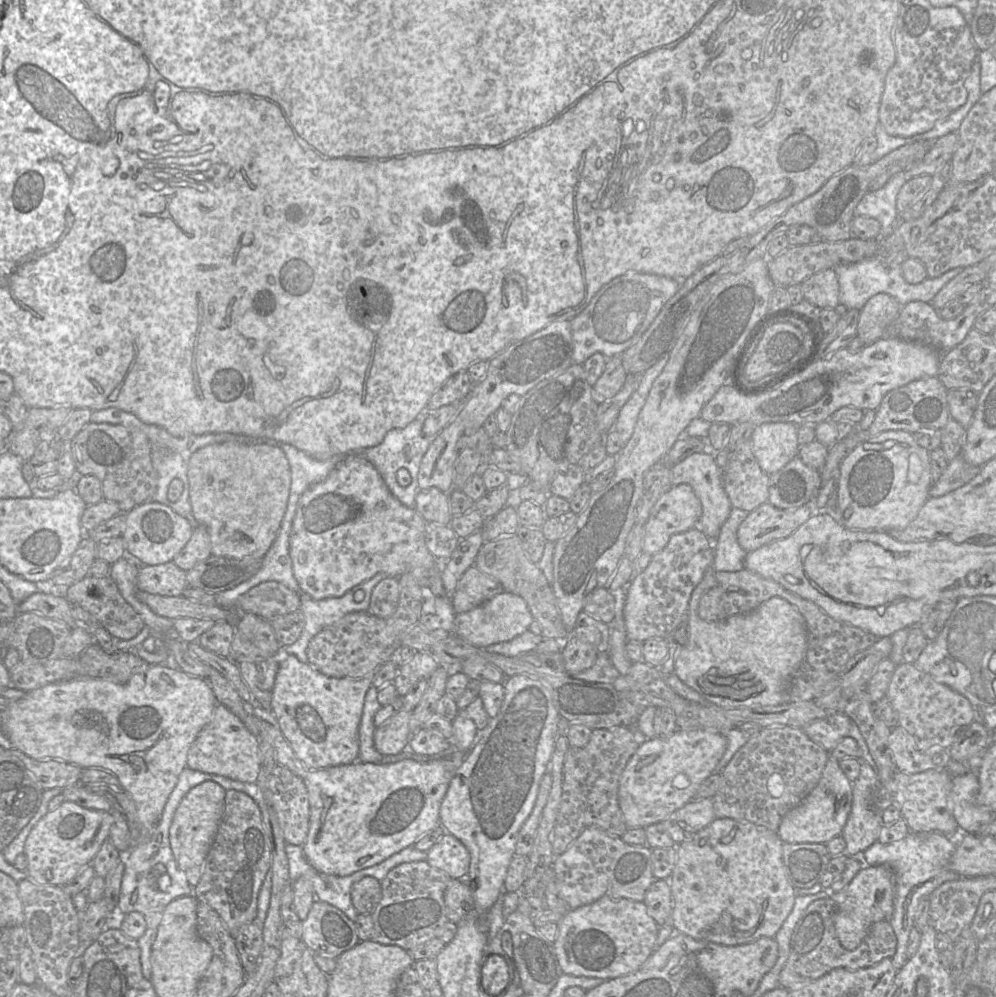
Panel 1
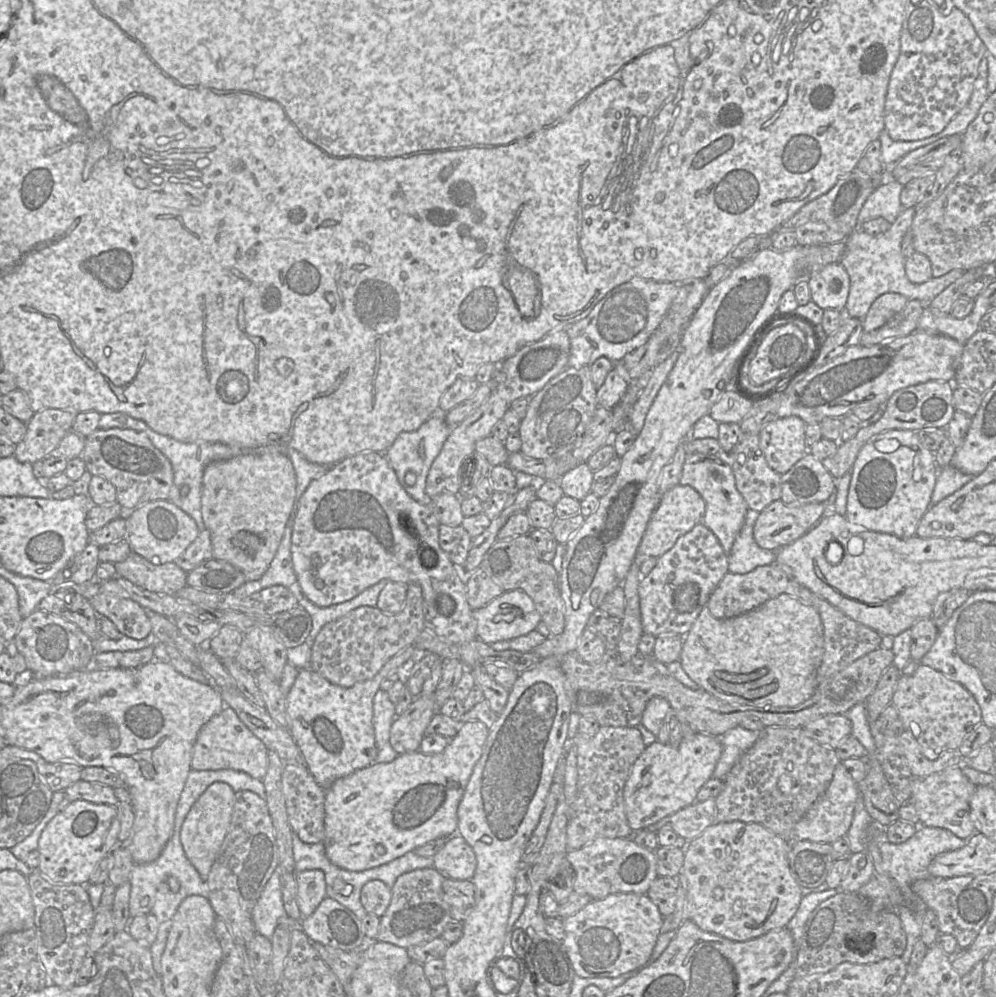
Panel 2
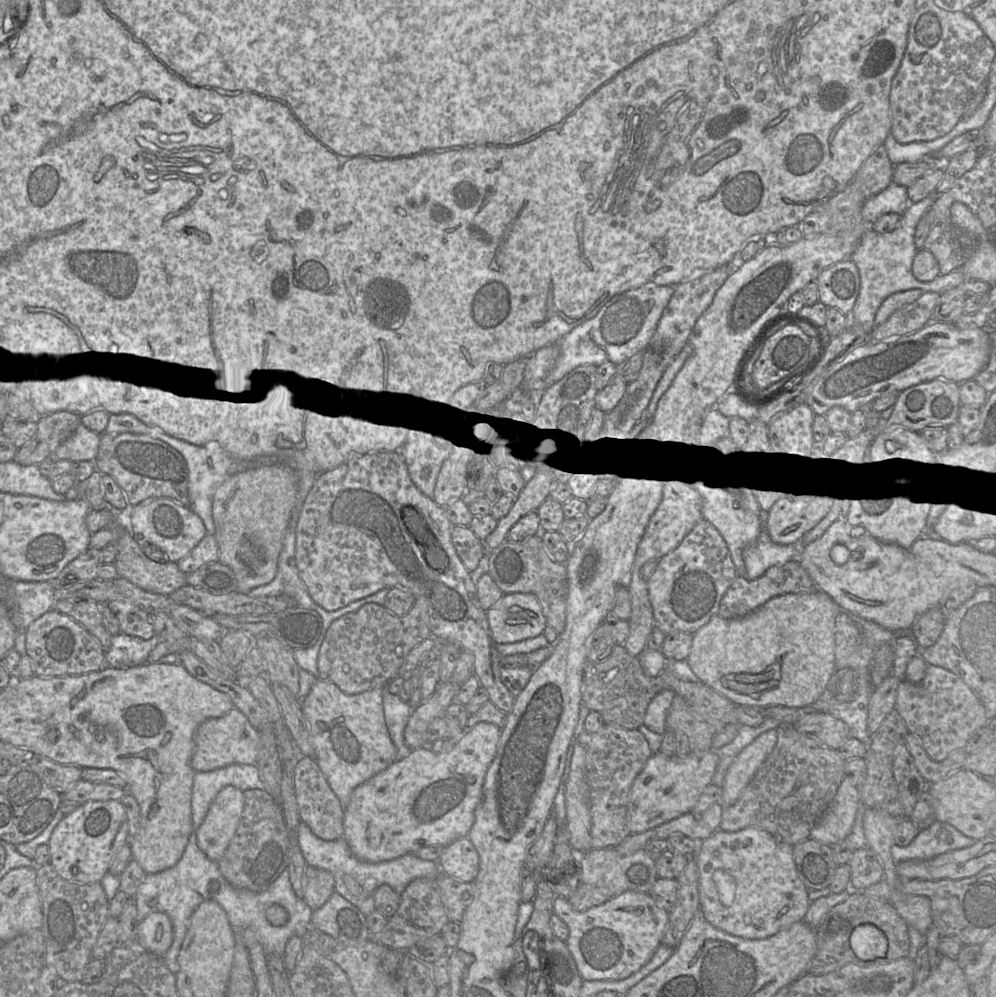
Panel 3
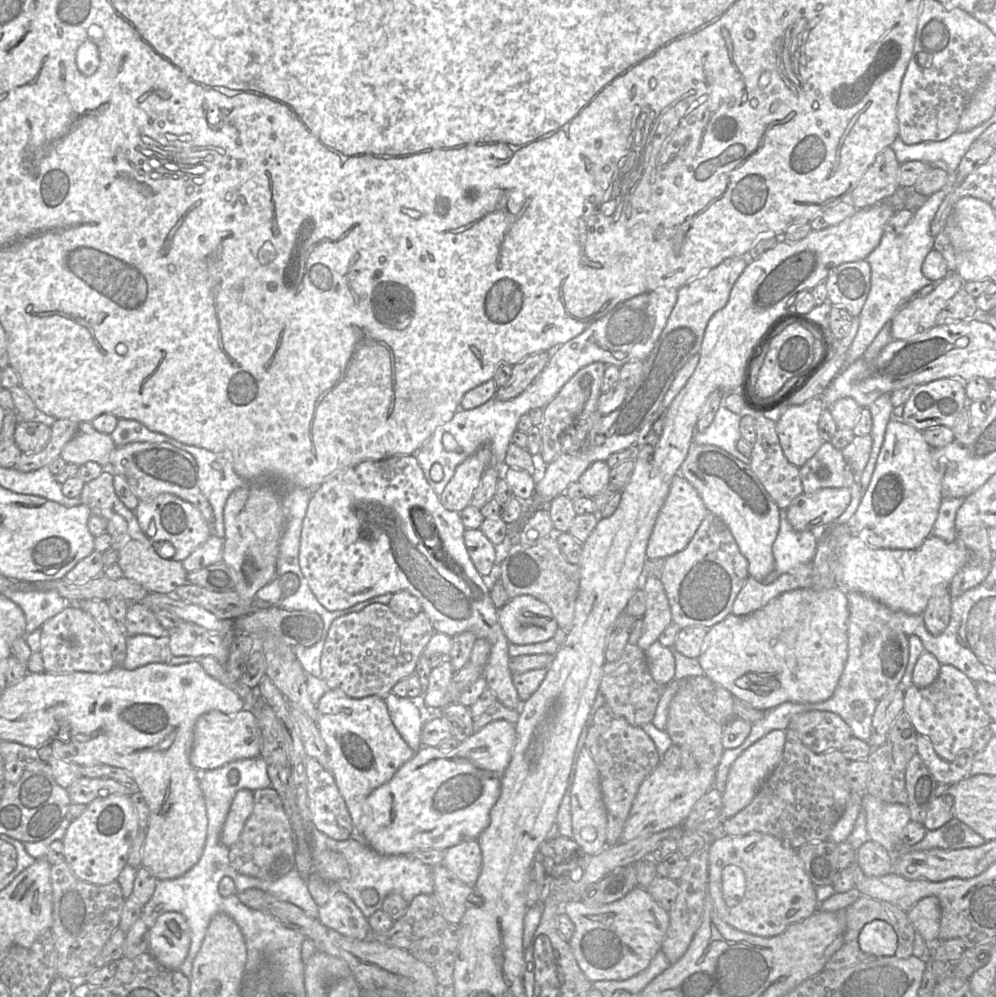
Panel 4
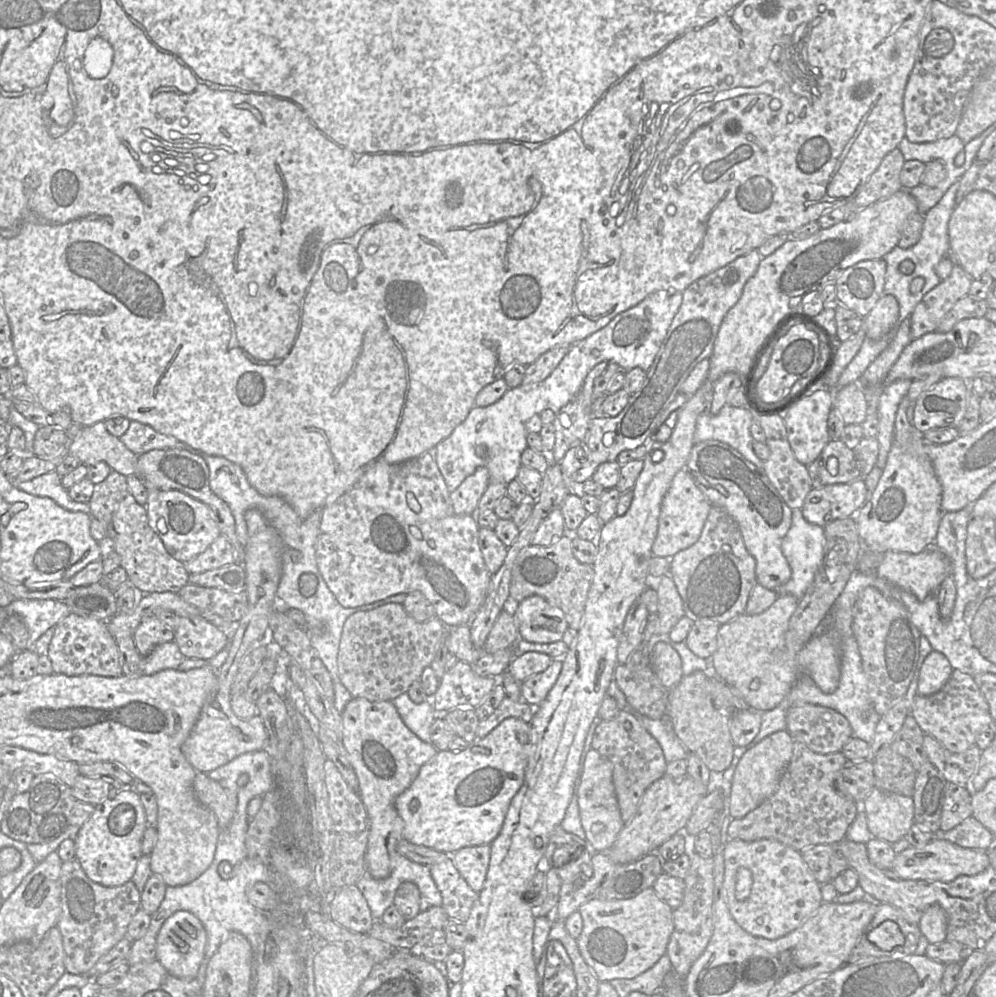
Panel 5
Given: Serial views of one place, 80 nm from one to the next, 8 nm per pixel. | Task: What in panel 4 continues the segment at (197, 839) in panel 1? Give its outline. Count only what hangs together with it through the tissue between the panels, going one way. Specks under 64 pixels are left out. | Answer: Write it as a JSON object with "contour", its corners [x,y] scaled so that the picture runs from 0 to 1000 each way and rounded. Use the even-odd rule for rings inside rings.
{"contour":[[[247,791],[240,792],[233,802],[220,837],[220,843],[223,848],[231,850],[238,843],[253,811],[254,793]]]}

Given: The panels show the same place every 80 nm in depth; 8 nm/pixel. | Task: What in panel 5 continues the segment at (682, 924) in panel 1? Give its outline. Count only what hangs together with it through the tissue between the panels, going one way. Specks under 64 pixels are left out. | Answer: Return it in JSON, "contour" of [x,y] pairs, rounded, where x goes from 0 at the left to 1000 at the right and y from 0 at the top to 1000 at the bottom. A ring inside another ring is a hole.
{"contour":[[[732,842],[726,848],[729,907],[739,926],[756,939],[778,943],[803,930],[825,908],[824,887],[805,861],[804,854],[775,842],[749,845]]]}

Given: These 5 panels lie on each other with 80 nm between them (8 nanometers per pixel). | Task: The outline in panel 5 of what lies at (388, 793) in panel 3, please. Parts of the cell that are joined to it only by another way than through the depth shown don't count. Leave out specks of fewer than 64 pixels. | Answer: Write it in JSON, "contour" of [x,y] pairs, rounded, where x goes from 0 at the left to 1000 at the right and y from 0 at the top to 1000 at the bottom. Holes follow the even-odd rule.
{"contour":[[[517,719],[508,720],[487,739],[479,739],[467,752],[462,754],[441,752],[434,761],[424,768],[413,787],[397,801],[397,810],[406,823],[404,841],[415,847],[425,848],[449,857],[455,857],[459,853],[469,849],[492,848],[502,836],[513,802],[525,786],[527,772],[531,760],[535,757],[536,753],[537,735],[535,734],[533,727],[531,724],[527,724],[526,722]]]}

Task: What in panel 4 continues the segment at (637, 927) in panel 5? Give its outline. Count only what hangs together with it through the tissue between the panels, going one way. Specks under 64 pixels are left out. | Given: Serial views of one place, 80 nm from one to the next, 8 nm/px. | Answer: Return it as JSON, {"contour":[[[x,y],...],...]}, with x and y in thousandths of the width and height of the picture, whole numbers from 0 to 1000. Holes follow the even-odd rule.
{"contour":[[[638,891],[626,901],[600,909],[589,909],[583,904],[565,908],[565,916],[575,925],[577,932],[570,944],[578,965],[588,981],[599,984],[627,984],[648,973],[661,954],[672,929],[672,915],[663,910],[650,892]]]}

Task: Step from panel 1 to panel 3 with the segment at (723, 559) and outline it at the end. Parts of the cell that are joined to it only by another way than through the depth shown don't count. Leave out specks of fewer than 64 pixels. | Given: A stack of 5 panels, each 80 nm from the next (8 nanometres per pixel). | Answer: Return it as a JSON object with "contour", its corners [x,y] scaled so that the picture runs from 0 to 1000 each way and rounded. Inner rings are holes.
{"contour":[[[766,531],[760,542],[746,553],[748,572],[744,578],[759,581],[775,568],[784,568],[800,562],[805,546],[785,547],[777,545]]]}

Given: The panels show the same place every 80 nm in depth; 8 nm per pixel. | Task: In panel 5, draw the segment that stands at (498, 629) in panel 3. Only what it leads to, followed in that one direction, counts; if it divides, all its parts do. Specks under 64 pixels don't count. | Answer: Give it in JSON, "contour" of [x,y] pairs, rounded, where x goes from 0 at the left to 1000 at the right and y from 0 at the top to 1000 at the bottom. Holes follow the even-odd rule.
{"contour":[[[535,597],[516,607],[522,642],[536,645],[564,643],[571,630],[562,610],[554,608],[548,601]]]}

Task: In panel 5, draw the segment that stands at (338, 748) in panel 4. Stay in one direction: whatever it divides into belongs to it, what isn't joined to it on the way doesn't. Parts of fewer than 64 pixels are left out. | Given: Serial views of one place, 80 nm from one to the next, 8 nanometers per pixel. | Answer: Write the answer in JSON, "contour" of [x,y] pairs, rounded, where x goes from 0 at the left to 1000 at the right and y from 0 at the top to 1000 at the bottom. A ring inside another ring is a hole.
{"contour":[[[353,700],[343,715],[344,736],[342,743],[359,780],[359,796],[366,808],[369,826],[369,844],[366,857],[367,873],[377,882],[389,881],[393,876],[392,858],[399,854],[404,842],[406,823],[397,810],[398,799],[407,793],[419,779],[422,771],[440,754],[433,744],[426,744],[405,724],[393,703],[370,703]]]}

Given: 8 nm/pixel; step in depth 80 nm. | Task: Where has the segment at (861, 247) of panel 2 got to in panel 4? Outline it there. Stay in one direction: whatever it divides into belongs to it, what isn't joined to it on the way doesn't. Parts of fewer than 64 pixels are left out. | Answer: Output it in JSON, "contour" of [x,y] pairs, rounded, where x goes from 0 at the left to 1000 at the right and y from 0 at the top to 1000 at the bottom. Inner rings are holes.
{"contour":[[[951,186],[932,198],[930,203],[917,213],[916,219],[906,234],[898,236],[888,233],[882,247],[869,258],[874,269],[874,288],[867,307],[862,315],[860,335],[849,354],[848,368],[866,358],[884,331],[894,324],[901,312],[915,301],[919,294],[928,288],[940,286],[925,273],[931,255],[937,251],[938,237],[934,226],[943,208],[958,187]]]}

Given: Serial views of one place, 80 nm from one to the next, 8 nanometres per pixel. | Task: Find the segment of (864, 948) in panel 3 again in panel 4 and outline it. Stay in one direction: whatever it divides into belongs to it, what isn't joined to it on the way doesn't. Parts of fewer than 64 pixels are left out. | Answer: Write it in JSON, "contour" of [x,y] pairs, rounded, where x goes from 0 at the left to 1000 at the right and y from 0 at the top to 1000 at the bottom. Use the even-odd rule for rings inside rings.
{"contour":[[[879,923],[864,932],[861,947],[866,956],[882,960],[892,960],[899,957],[902,941],[893,926]]]}

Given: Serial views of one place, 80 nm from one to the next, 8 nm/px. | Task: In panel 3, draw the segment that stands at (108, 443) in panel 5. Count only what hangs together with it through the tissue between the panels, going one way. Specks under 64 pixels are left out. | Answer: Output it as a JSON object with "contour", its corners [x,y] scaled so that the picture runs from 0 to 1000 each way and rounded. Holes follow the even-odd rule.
{"contour":[[[80,426],[54,453],[56,461],[91,462],[97,457],[101,436]]]}

